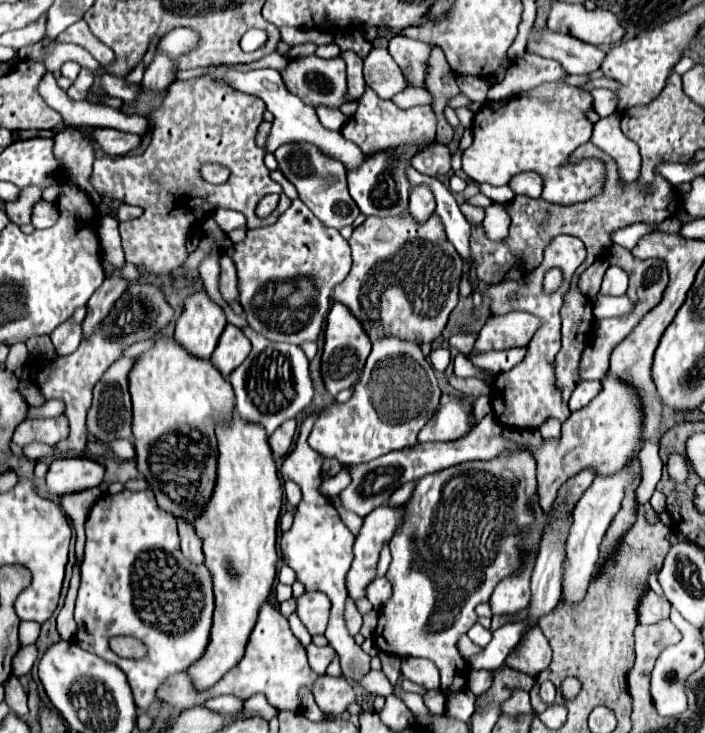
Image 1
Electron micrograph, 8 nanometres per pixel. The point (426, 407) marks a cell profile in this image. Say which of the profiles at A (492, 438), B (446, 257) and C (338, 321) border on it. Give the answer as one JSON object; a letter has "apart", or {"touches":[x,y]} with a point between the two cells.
{"A":{"touches":[382,455]},"B":{"touches":[397,337]},"C":{"touches":[364,364]}}

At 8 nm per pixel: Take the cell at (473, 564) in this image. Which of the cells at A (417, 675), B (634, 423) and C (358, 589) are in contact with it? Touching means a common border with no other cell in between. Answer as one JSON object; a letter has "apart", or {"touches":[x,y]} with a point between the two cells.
{"A":{"touches":[432,662]},"B":{"touches":[536,469]},"C":{"touches":[396,527]}}

